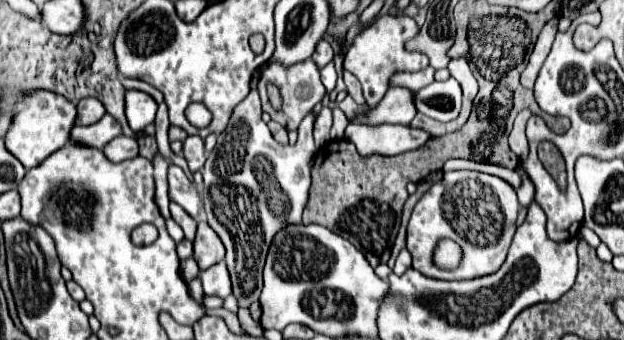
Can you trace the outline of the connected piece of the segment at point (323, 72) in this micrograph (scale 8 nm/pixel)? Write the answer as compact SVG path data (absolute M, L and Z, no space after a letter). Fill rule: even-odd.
M333 61L330 62L328 66L324 66L324 68L320 70L320 75L321 81L324 84L327 93L330 93L332 88L335 88L338 77Z

